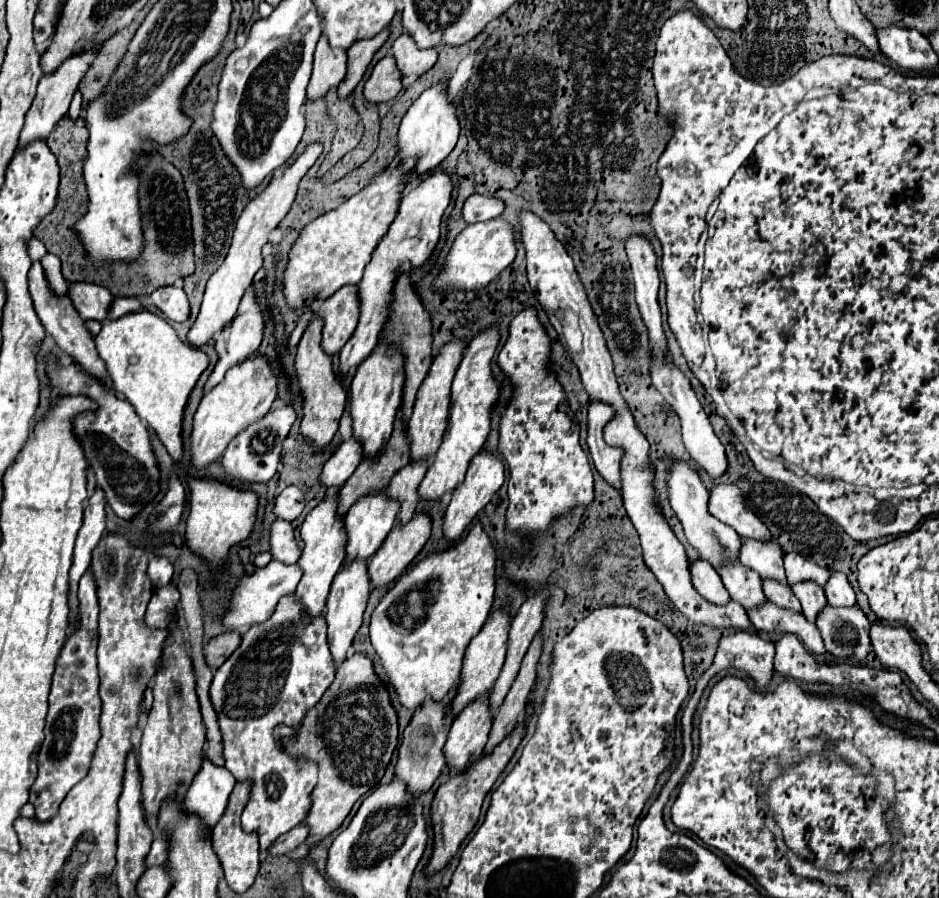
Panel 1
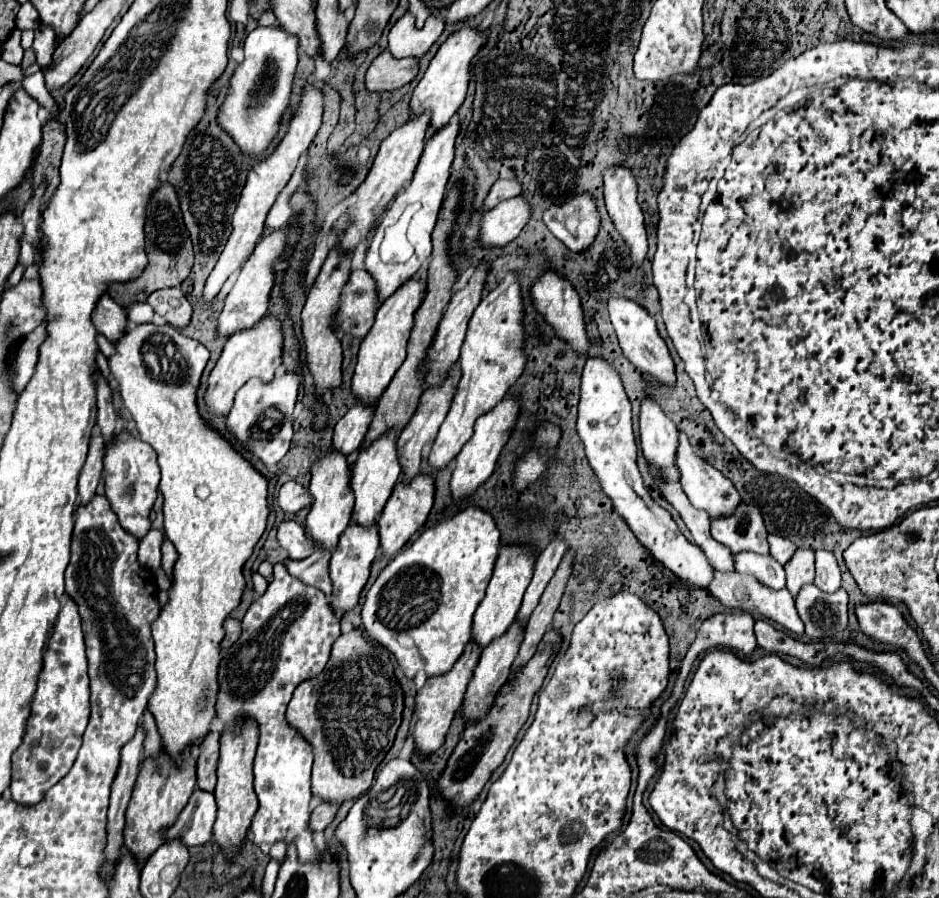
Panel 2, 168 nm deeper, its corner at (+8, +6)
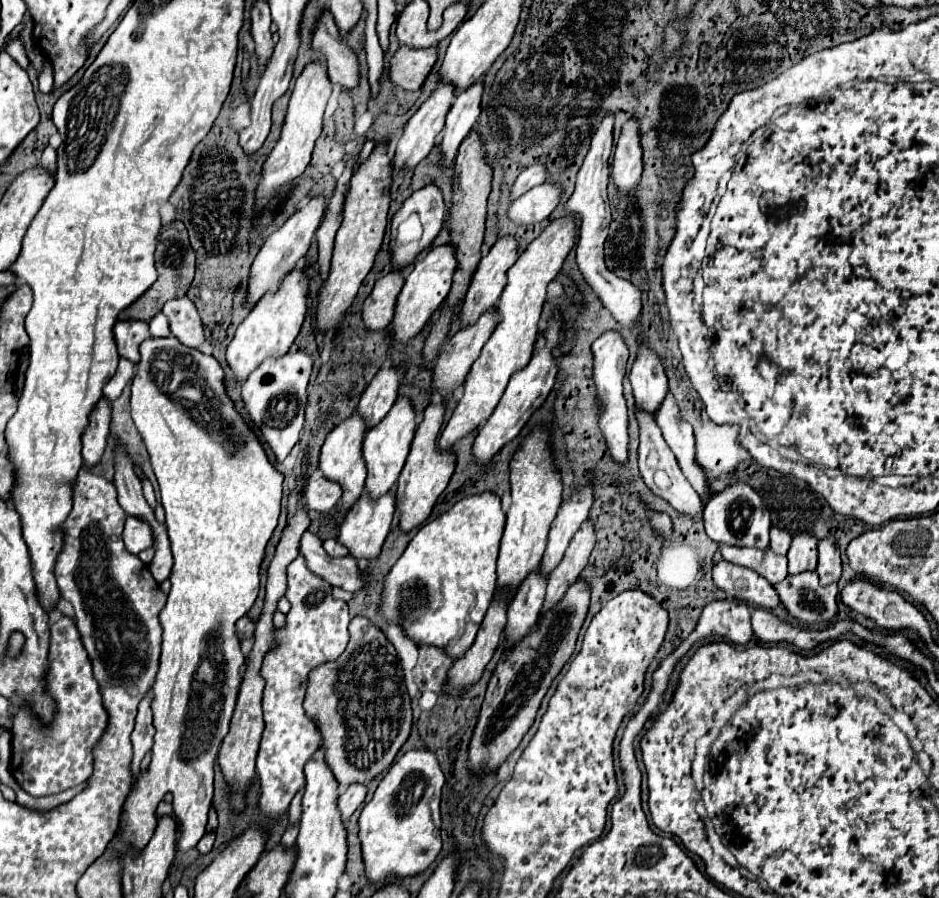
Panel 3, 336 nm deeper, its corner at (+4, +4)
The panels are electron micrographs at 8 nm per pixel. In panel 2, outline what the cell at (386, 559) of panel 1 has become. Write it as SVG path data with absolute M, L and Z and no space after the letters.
M417 475L409 483L405 483L401 479L395 485L393 495L389 497L389 501L387 501L383 513L377 521L379 547L381 547L383 557L393 557L395 553L399 553L403 549L403 545L411 539L411 535L425 525L425 521L429 517L429 511L433 507L433 493L435 493L435 485L433 485L433 479L427 477L427 475Z

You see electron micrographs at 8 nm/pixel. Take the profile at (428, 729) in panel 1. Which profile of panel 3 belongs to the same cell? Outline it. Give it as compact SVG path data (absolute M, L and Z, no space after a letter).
M493 595L493 601L487 609L487 615L475 637L475 643L449 669L449 693L455 693L465 685L473 685L481 677L485 665L491 661L499 645L501 633L507 623L505 613L507 613L507 599L499 599L499 595Z

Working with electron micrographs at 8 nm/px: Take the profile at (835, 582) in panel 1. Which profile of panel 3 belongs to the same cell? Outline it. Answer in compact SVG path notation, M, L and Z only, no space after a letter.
M821 539L819 541L817 575L819 575L823 585L839 581L839 577L841 577L841 555L839 555L839 545L835 539Z

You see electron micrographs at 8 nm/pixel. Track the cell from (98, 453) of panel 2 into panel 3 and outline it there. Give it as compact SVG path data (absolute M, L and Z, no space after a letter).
M101 397L99 403L93 407L89 415L89 423L81 435L83 461L89 467L95 465L105 451L105 439L109 435L109 421L111 421L111 403L105 397Z

